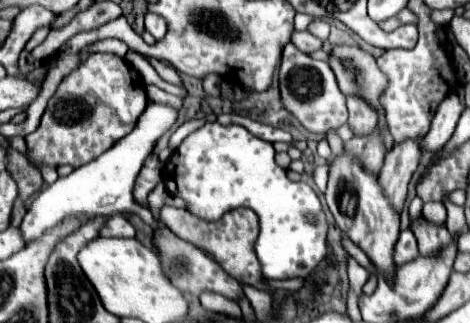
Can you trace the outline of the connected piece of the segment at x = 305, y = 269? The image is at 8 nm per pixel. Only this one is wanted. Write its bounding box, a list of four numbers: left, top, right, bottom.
[164,121,328,280]

